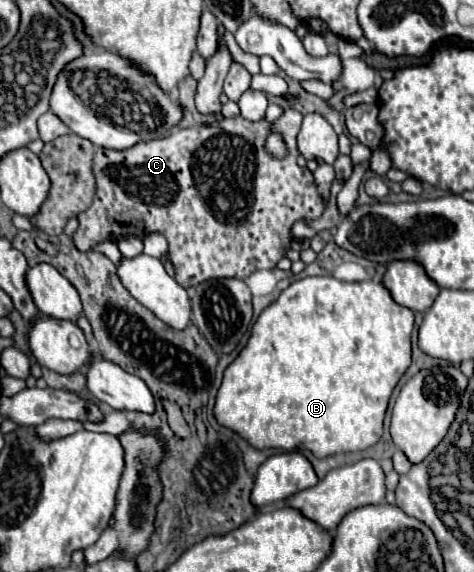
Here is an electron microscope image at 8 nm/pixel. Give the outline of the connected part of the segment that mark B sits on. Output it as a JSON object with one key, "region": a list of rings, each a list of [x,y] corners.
{"region":[[[411,260],[391,262],[387,266],[385,276],[383,276],[383,284],[381,282],[373,282],[373,280],[341,282],[341,280],[335,280],[333,276],[313,276],[313,278],[295,280],[291,286],[287,286],[281,292],[281,296],[273,304],[269,304],[261,312],[261,316],[257,318],[257,322],[251,328],[251,336],[249,336],[247,346],[225,368],[223,382],[221,382],[221,388],[217,392],[215,408],[213,408],[215,420],[221,426],[237,432],[241,438],[245,438],[257,450],[265,450],[265,448],[309,450],[317,458],[327,458],[327,456],[339,454],[339,452],[357,452],[357,450],[365,450],[365,448],[373,446],[383,434],[383,416],[385,416],[391,392],[397,386],[399,378],[405,374],[405,370],[411,364],[411,332],[413,332],[413,322],[415,322],[415,314],[413,312],[427,312],[431,308],[433,300],[437,298],[437,294],[439,294],[439,286],[431,278],[427,278],[425,270],[417,262],[411,262]]]}

